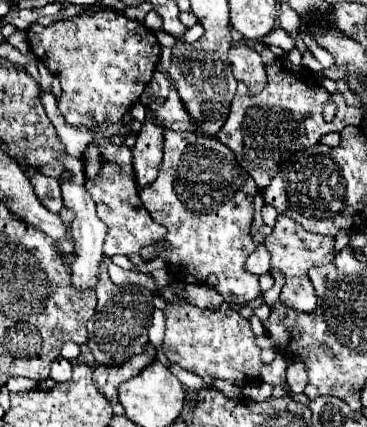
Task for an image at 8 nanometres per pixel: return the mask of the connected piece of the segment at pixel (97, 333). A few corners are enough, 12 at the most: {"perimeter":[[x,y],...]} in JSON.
{"perimeter":[[100,263],[88,347],[120,365],[148,343],[152,293]]}

